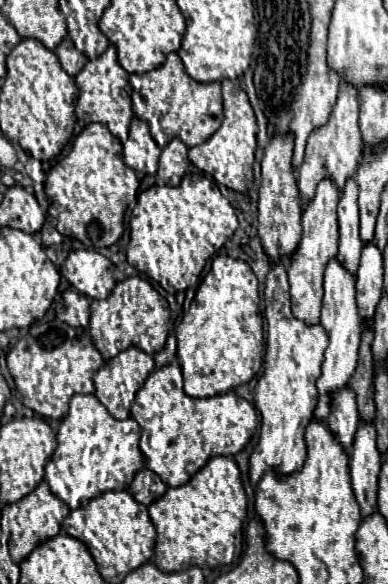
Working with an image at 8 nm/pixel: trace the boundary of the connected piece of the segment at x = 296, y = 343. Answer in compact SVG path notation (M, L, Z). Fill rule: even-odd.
M282 262L272 264L264 296L264 314L268 320L266 356L264 374L254 390L254 404L262 416L262 426L260 442L250 456L250 484L258 484L266 472L290 476L304 464L304 430L314 416L318 402L316 380L320 378L320 366L328 346L328 336L320 326L304 326L304 322L292 316L286 266Z

